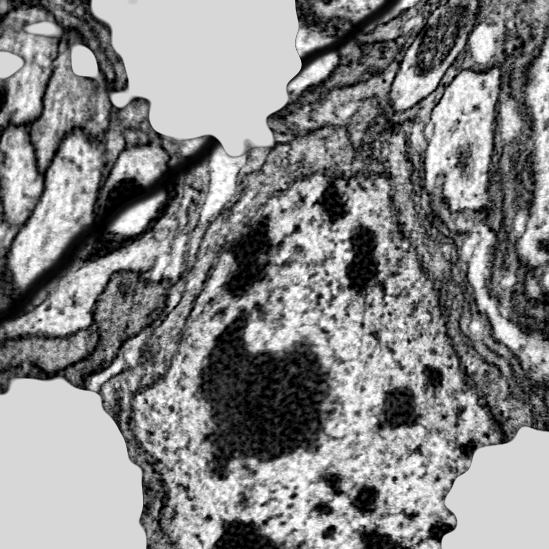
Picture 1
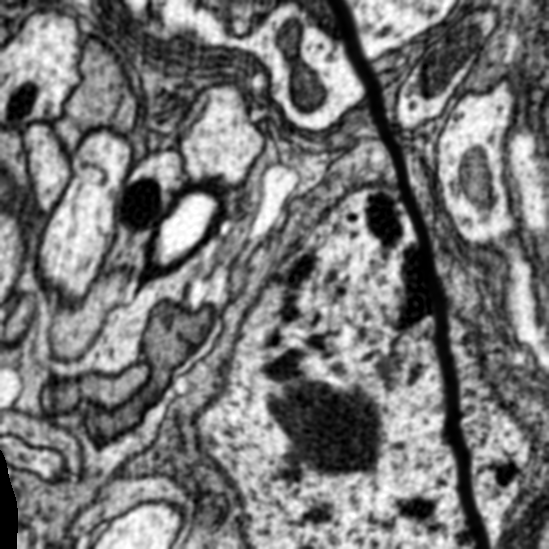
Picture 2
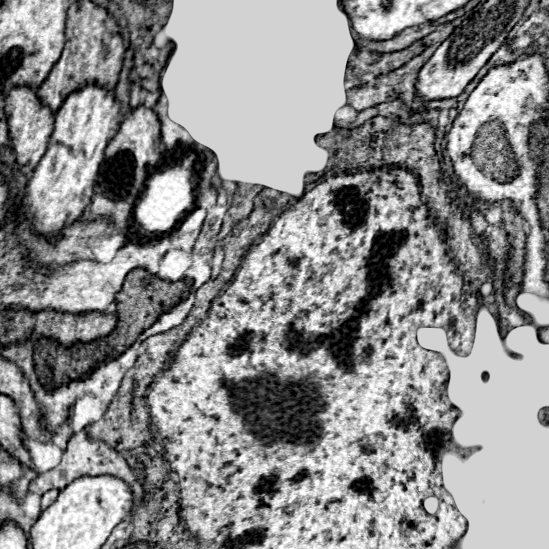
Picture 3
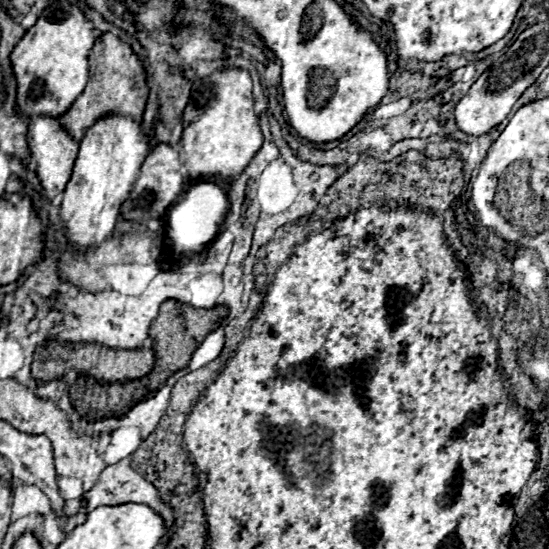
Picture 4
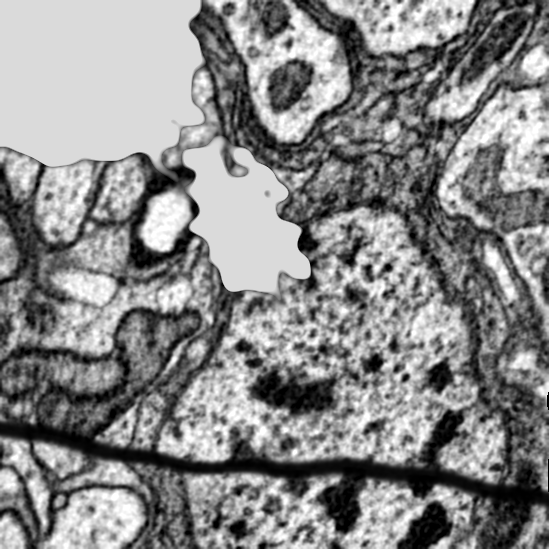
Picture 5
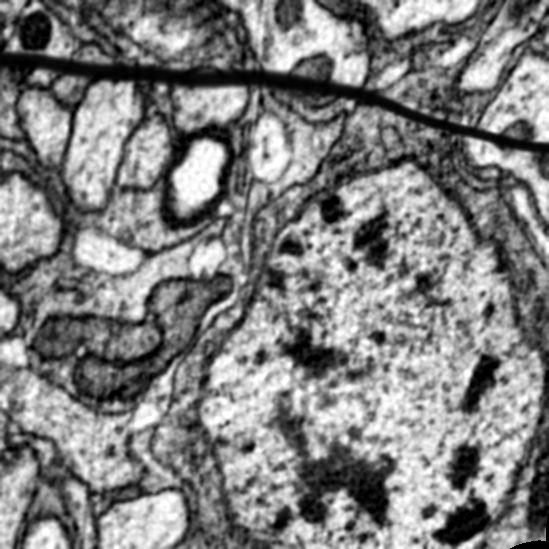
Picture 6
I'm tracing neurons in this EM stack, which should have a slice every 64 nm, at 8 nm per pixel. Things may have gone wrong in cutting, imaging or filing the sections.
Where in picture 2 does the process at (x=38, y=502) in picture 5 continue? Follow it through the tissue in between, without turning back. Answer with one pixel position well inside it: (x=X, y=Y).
(x=22, y=457)

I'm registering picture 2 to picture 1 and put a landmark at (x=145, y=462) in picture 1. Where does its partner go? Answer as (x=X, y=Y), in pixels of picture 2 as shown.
(x=215, y=479)

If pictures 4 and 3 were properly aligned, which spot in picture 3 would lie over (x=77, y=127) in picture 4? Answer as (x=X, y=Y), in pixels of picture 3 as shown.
(x=55, y=89)

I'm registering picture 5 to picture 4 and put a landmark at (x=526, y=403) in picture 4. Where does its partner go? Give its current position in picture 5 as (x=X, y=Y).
(x=495, y=414)

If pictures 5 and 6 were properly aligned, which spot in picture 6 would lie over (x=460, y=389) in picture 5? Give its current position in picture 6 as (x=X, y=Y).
(x=496, y=337)

